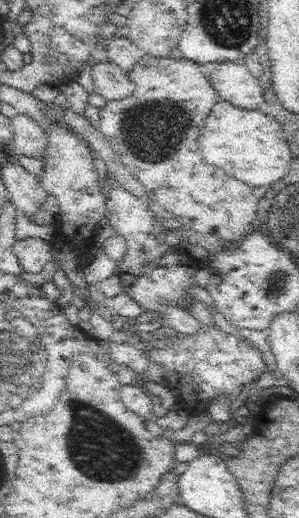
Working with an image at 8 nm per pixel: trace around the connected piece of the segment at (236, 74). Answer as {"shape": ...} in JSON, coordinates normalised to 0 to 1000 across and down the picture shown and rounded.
{"shape":[[[742,118],[696,147],[732,195],[769,197],[799,208],[863,208],[890,197],[866,151],[806,118]]]}

